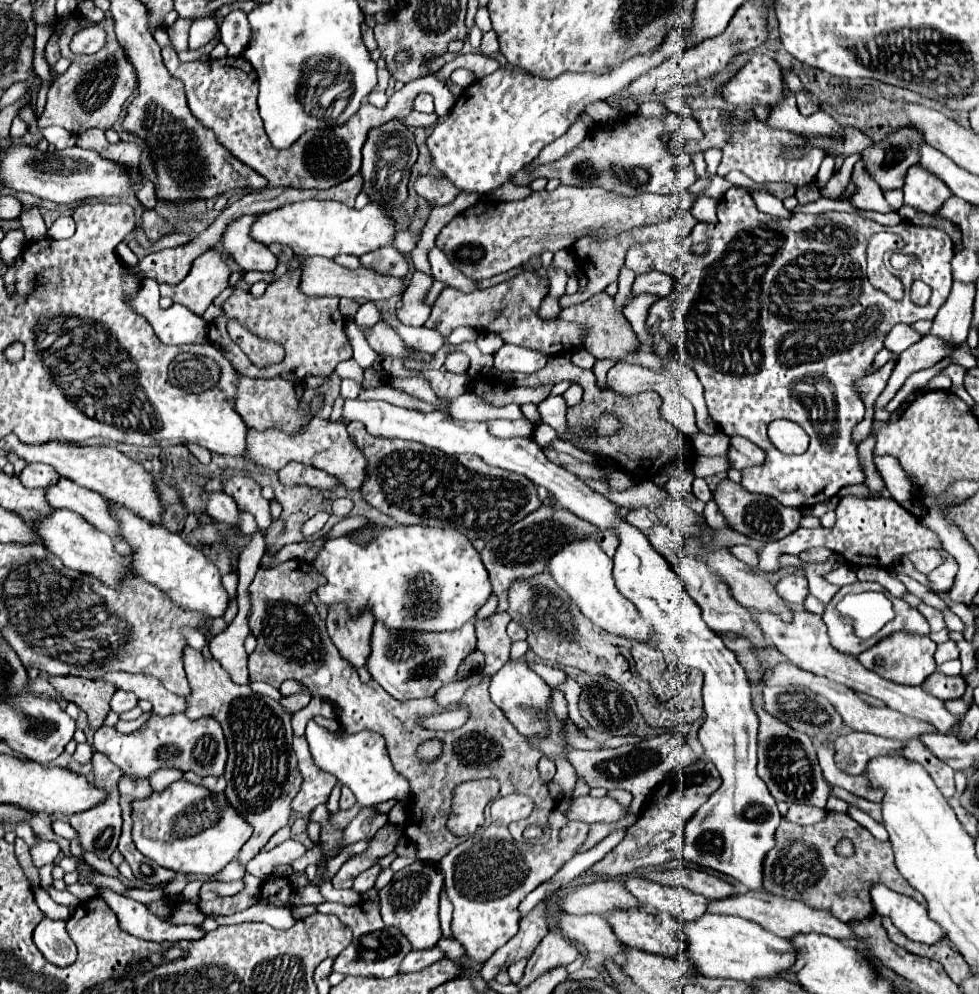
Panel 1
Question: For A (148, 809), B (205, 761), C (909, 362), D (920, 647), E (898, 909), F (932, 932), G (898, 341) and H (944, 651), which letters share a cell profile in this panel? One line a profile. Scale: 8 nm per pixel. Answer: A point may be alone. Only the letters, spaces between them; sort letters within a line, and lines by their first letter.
A
B
C
D
E F
G
H

